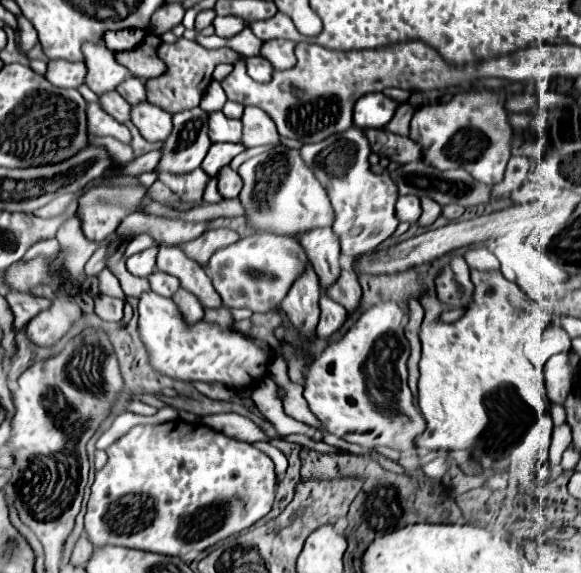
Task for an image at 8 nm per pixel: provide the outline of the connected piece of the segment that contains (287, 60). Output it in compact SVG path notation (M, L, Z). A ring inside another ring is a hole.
M276 38L276 40L268 40L262 44L260 56L268 58L268 62L274 68L286 70L286 68L292 68L294 48L296 48L296 42L288 42L286 38Z

